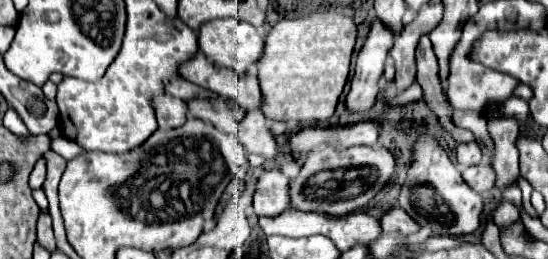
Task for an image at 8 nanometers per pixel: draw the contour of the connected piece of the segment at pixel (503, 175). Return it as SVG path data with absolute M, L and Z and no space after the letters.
M507 117L501 121L489 121L489 133L495 141L493 167L497 173L499 191L505 191L507 187L515 185L519 179L519 151L515 147L519 129L521 125L515 117Z

